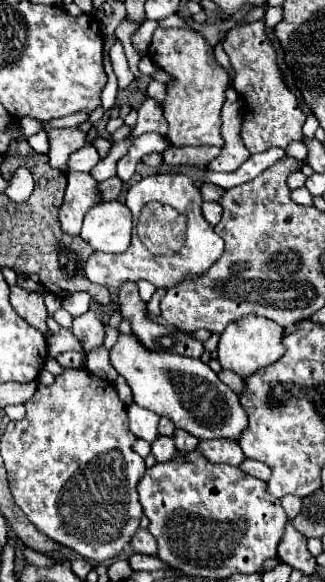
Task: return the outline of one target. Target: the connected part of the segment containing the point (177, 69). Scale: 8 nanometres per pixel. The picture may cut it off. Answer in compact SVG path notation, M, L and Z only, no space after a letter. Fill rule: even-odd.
M158 28L152 36L148 56L168 74L172 74L174 82L168 84L168 96L162 104L164 118L168 122L168 140L172 146L224 146L224 140L220 136L220 108L224 104L224 90L230 84L230 74L226 68L222 68L216 62L214 50L208 44L208 40L190 28Z

